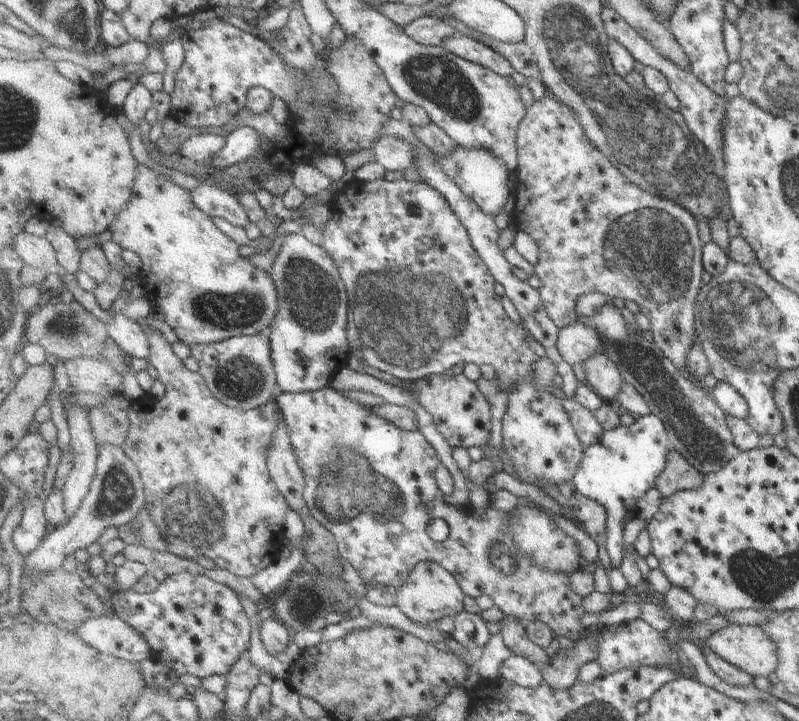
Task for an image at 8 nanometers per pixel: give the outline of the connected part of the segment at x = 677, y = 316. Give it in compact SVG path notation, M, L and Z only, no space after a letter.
M543 97L528 108L518 130L518 162L513 220L518 230L531 236L540 248L537 275L542 287L539 290L551 320L560 329L575 324L577 298L585 294L601 292L612 298L631 300L650 320L653 341L697 388L703 390L685 364L696 336L695 304L698 303L701 274L697 218L669 196L650 192L627 180L587 138L579 114L555 98Z

